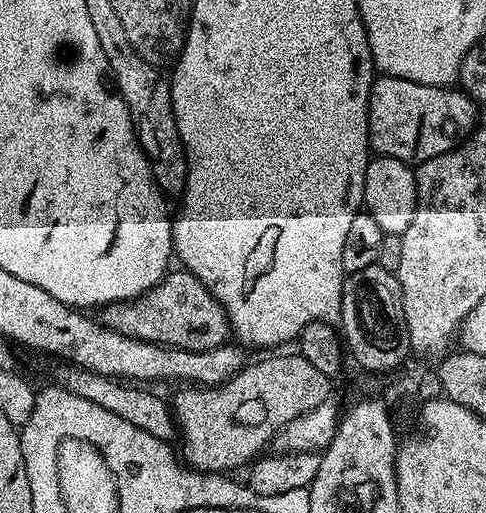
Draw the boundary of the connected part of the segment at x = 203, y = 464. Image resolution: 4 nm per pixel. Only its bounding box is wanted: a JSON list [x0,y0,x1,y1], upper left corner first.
[171,352,330,474]

